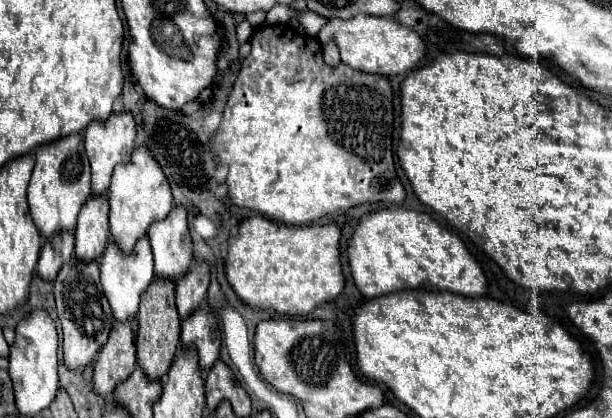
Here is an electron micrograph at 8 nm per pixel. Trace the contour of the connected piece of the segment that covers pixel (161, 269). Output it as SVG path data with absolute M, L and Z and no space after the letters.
M173 204L171 212L163 220L157 220L149 226L147 236L151 240L151 248L155 256L155 276L175 280L179 274L183 276L189 270L189 266L193 264L193 244L191 244L191 234L187 224L187 210L183 206Z

